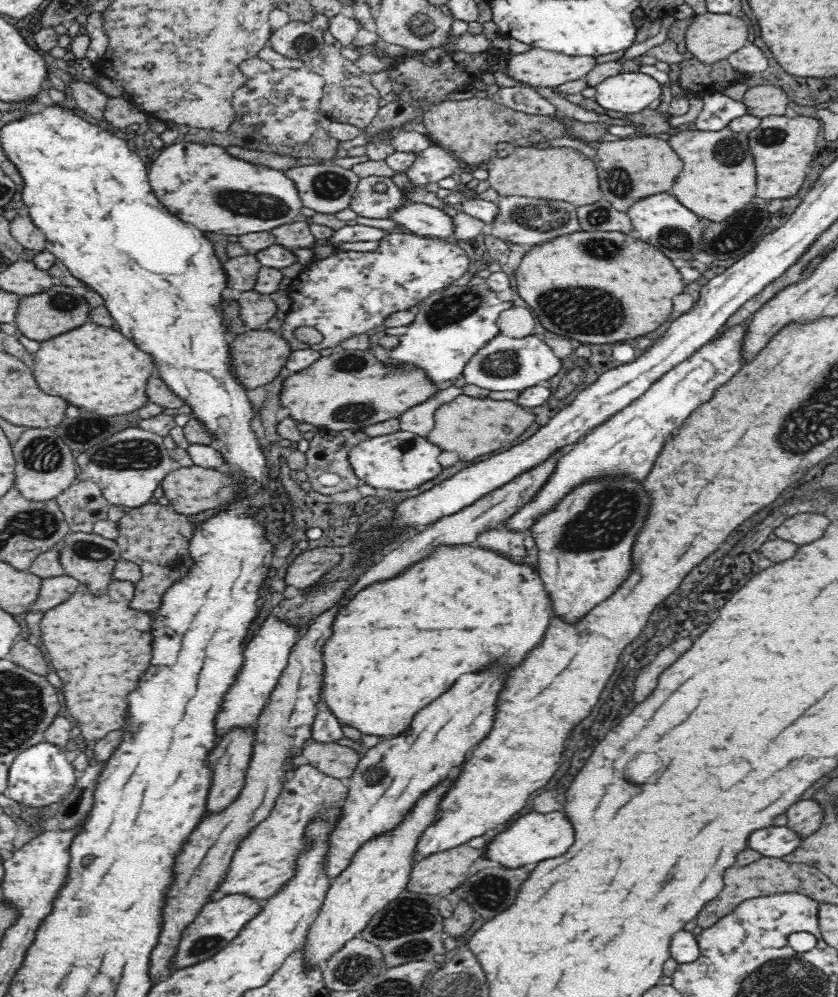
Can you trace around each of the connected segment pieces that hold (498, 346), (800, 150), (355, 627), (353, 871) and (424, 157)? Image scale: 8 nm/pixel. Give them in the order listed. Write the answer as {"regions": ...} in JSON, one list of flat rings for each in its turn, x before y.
{"regions":[[[500,333,477,350,476,354,466,362,461,375,466,383,487,391,522,391,524,388,537,385,542,380,552,378,560,370,560,366,562,366,560,360,552,353,548,344,539,340,536,335,512,338]],[[772,115,760,119,760,124,746,134,758,172,760,198,790,198,798,192,813,160,818,132,820,122,813,117,798,115,788,118,785,115]],[[438,544,434,546,428,557,423,557,418,563,412,564,406,571,398,572,396,576,390,576,386,580,378,580,362,590,358,590,354,596,350,596,340,606,331,634,325,640,323,646,323,659,325,675,323,680,323,706,329,708,340,724,351,724,363,734,375,734,386,738,398,736,404,728,410,726,410,720,418,710,428,706,432,700,436,700,442,692,446,692,462,674,478,672,486,668,490,662,506,664,506,666,518,666,524,656,542,640,552,618,552,601,548,596,545,584,538,574,537,568,528,563,518,563,510,557,490,549,484,549,475,544]],[[464,764,454,769,448,778,430,788,406,812,402,822,380,836,366,840,350,859,350,864,332,880,318,916,311,924,305,942,305,962,308,967,324,964,346,940,352,940,368,924,368,921,386,904,407,888,409,876,416,862,415,850,422,833,437,820,439,804,444,795,453,787,455,780,464,770]],[[431,145,418,154,414,163,405,174,414,187,426,187,431,182,438,182,460,171,460,162,442,147]]]}

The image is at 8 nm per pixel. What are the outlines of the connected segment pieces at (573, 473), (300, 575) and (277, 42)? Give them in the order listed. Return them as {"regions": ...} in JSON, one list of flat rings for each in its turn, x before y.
{"regions":[[[748,320,730,328,722,326,712,340,702,344,688,359,664,372,642,396,571,446,560,457,553,475,538,492,534,502,520,508,516,515,501,525,510,531,528,531,542,514,550,511,566,494,586,480,616,474,629,474,634,480,644,480,668,436,680,428,694,410,710,400,714,391,732,379,748,362,744,360,742,348,747,326]],[[318,546,313,550,305,550,296,556,296,559,288,566,286,576,283,577,286,586,297,589,311,586,324,572,339,564,341,555,336,548,331,546]],[[290,22,282,26,271,34,269,41,278,54,303,63,310,63,325,46,322,30,304,22]]]}

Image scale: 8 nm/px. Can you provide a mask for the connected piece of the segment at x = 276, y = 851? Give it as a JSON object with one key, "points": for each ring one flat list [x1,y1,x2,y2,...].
{"points":[[308,764,296,766,283,784,272,812,266,820,258,822,243,838,234,852,230,868,226,870,224,884,218,884,212,899,228,895,244,895,256,901,274,896,278,888,290,880,294,871,294,860,300,850,306,847,304,832,310,818,324,814,330,808,336,808,348,796,346,781,328,776]]}

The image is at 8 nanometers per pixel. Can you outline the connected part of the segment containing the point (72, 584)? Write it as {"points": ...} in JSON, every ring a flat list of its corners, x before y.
{"points":[[66,574,44,579,36,600,30,602,26,613,44,614,56,605,70,600,70,596,76,592,79,585,78,580]]}

